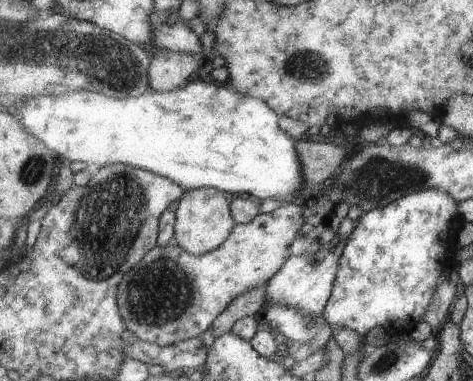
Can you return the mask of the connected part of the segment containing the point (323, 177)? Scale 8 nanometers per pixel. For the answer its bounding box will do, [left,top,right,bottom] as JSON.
[297,136,346,186]

